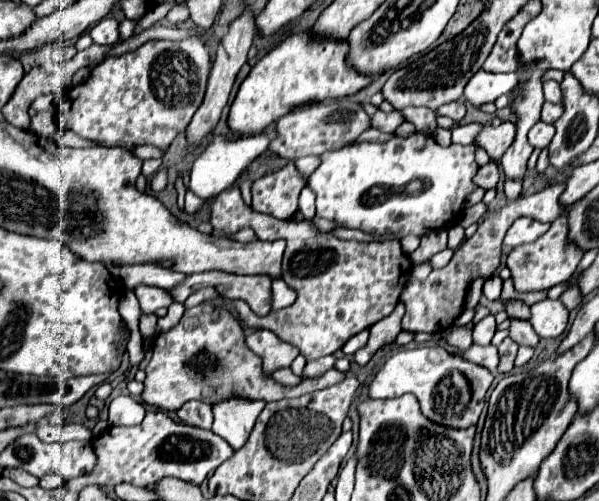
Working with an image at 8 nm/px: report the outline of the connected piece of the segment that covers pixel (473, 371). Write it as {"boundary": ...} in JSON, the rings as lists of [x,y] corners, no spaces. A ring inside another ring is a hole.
{"boundary":[[[422,346],[422,348],[402,350],[398,354],[394,354],[384,364],[384,368],[376,374],[376,378],[372,380],[370,398],[398,398],[406,392],[412,392],[420,400],[422,412],[426,412],[426,416],[430,416],[432,420],[438,420],[438,424],[446,424],[446,426],[454,426],[454,428],[462,428],[462,426],[466,428],[466,426],[478,422],[478,416],[480,416],[482,406],[484,406],[484,396],[486,396],[486,390],[490,388],[492,380],[494,380],[494,376],[484,366],[468,362],[458,354],[450,354],[442,346]],[[454,370],[458,370],[466,376],[466,380],[470,384],[470,390],[472,390],[472,398],[470,398],[468,406],[458,414],[454,410],[454,404],[456,404],[458,396],[456,396],[456,390],[450,384],[450,372],[454,372]],[[436,396],[438,396],[438,408],[436,408]],[[444,412],[452,412],[452,414],[444,414]]]}

